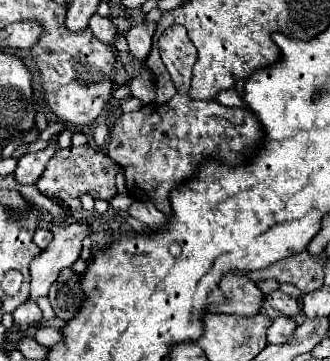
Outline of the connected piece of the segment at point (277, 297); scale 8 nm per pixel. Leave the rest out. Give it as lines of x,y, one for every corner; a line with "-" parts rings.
279,289
267,295
267,303
269,303
273,309
277,309
279,313
287,315
287,317
297,317
297,315
299,315
299,301
297,301
295,297
279,291

